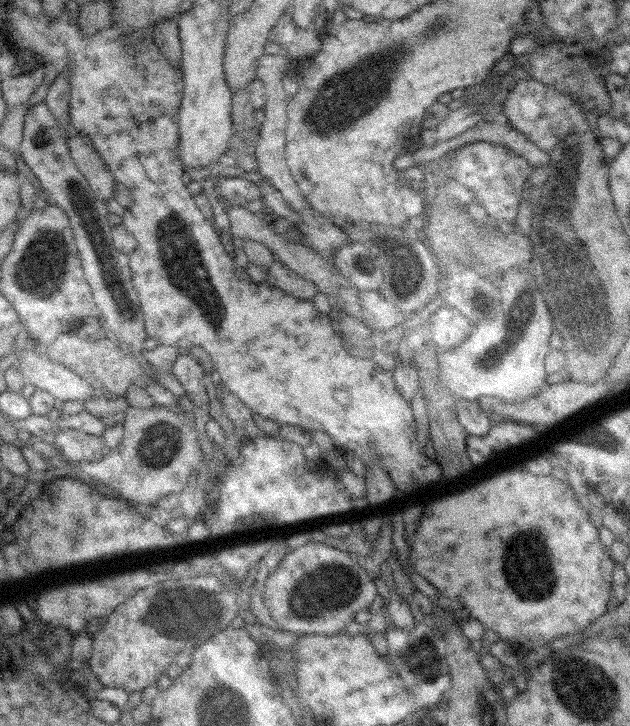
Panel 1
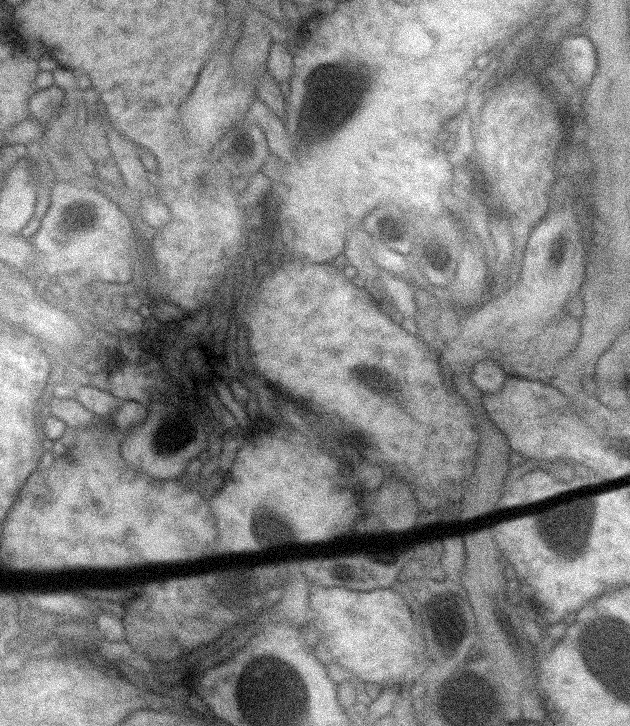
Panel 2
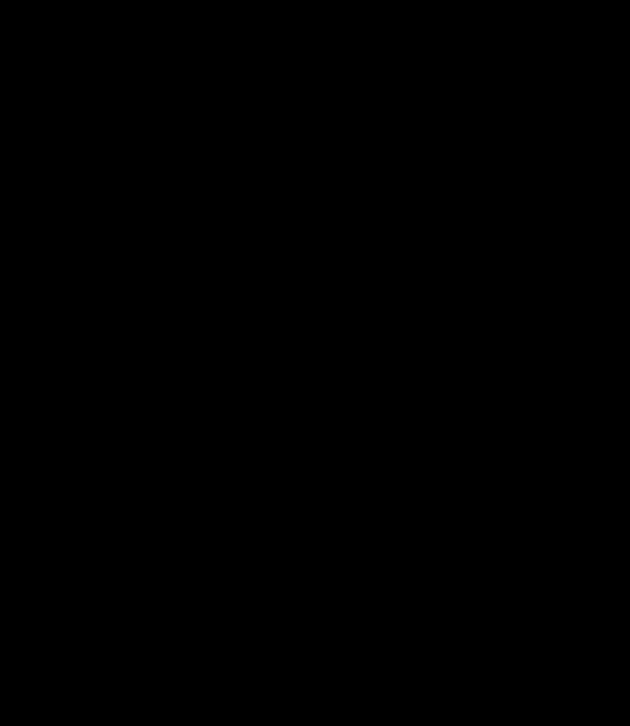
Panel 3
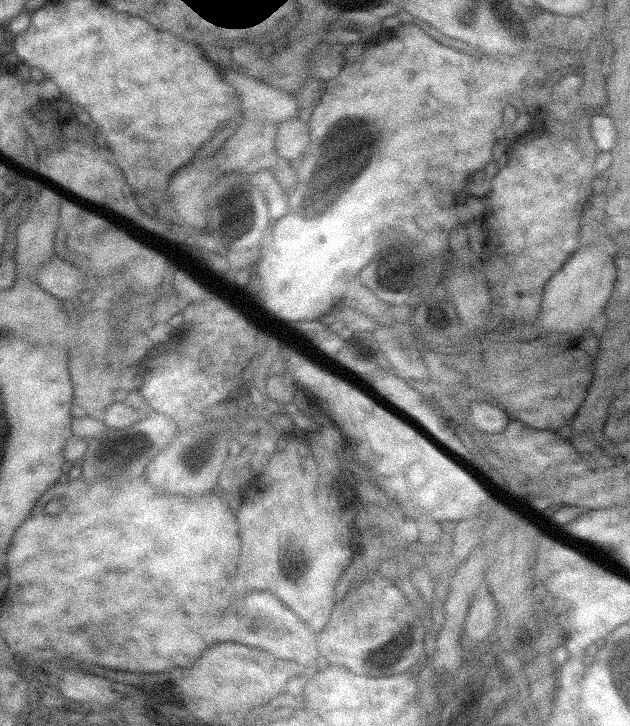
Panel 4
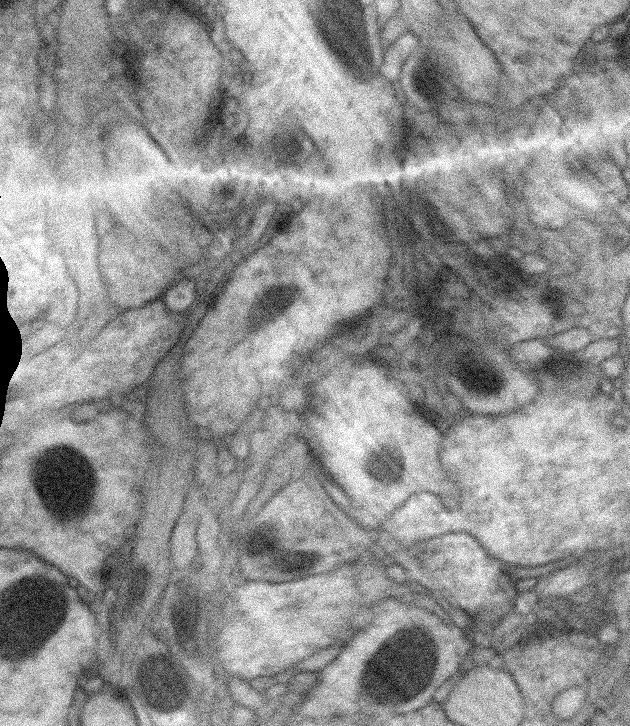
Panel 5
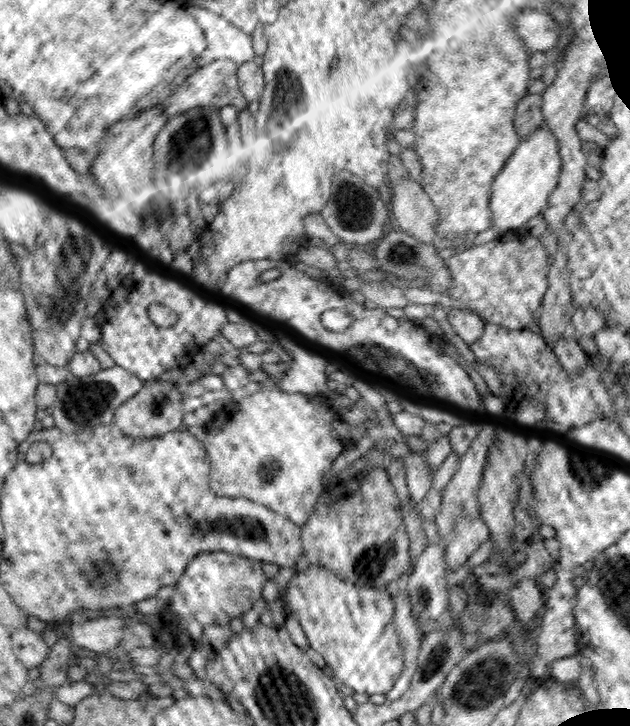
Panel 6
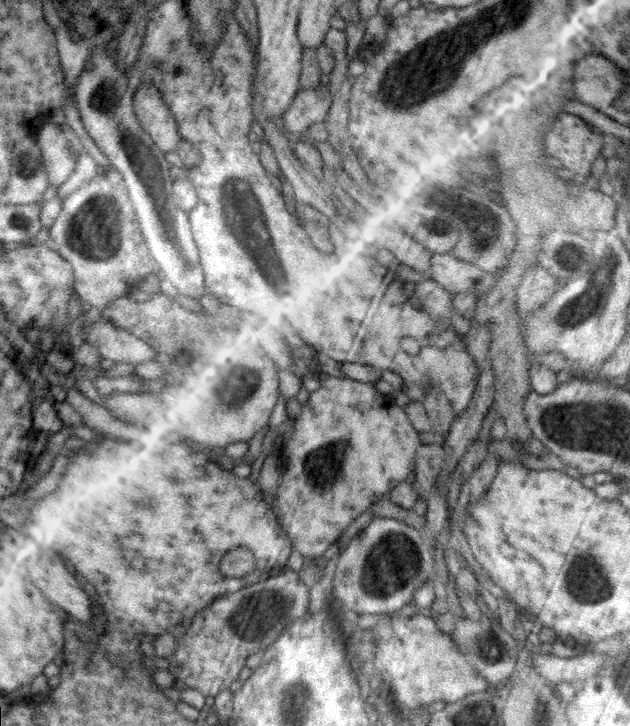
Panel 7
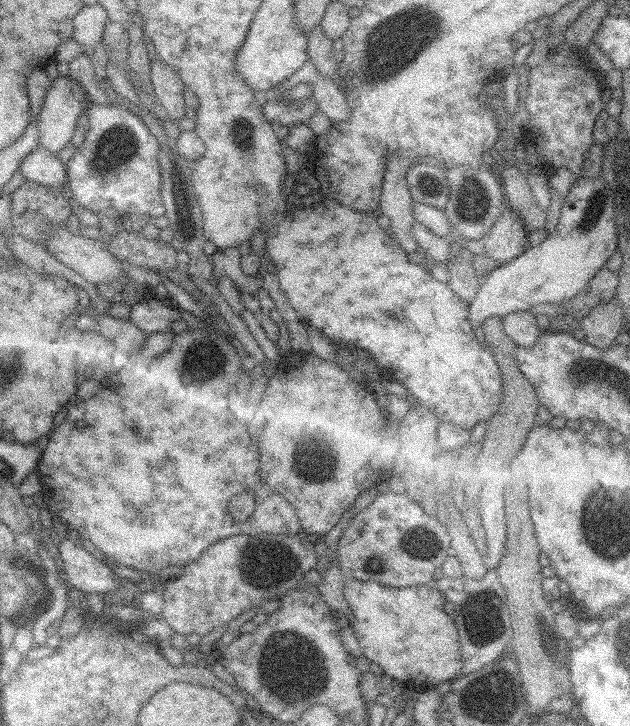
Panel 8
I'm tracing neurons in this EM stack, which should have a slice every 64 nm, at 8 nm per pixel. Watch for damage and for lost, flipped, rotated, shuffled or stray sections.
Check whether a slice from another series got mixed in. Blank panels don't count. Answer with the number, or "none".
none

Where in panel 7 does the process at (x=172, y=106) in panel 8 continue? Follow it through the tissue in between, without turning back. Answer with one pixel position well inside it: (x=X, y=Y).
(x=150, y=111)

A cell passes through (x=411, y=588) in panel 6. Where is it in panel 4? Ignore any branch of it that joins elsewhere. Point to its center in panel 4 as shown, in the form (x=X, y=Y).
(x=445, y=662)

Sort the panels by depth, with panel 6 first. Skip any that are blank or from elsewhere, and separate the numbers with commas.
6, 4, 5, 2, 8, 1, 7

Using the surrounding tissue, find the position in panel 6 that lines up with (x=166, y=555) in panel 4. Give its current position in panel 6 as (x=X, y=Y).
(x=142, y=486)

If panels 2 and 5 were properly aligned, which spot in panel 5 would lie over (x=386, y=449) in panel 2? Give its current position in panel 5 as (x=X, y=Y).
(x=273, y=366)

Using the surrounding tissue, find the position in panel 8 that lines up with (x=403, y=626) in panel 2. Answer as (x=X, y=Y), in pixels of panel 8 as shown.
(x=436, y=628)

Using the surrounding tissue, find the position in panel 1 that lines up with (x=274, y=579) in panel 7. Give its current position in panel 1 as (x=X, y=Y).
(x=194, y=580)

